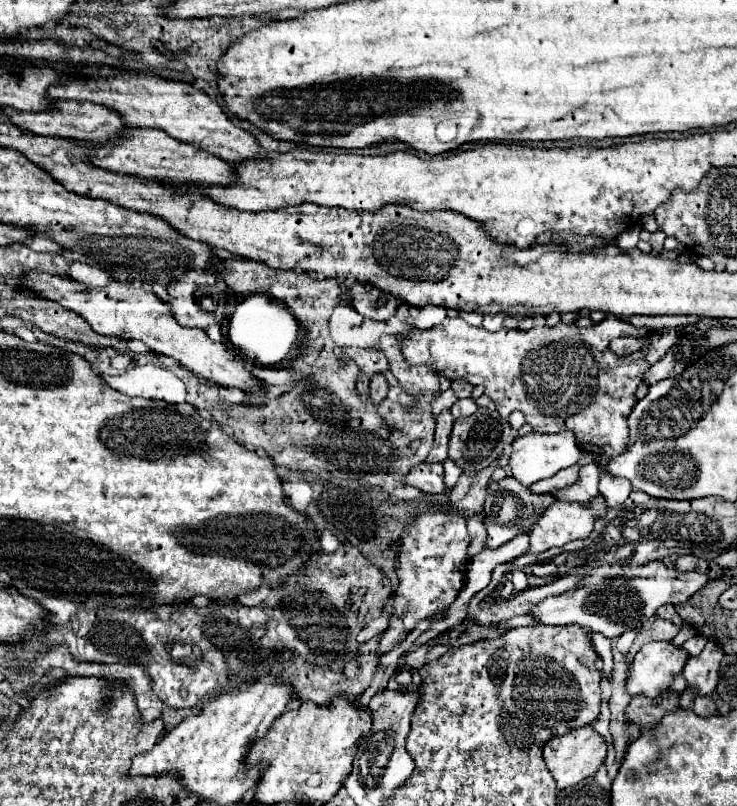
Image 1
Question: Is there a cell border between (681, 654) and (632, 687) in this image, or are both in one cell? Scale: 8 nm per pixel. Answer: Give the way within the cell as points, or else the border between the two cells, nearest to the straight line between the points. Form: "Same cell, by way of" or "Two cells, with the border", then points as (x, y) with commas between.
Same cell, by way of (646, 679)

